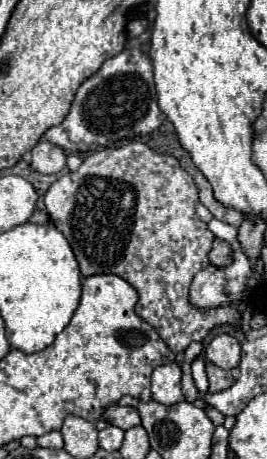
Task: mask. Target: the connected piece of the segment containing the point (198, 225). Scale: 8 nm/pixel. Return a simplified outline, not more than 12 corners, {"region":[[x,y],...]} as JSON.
{"region":[[87,155],[45,193],[81,275],[115,273],[173,353],[241,329],[189,303],[215,235],[173,155]]}

